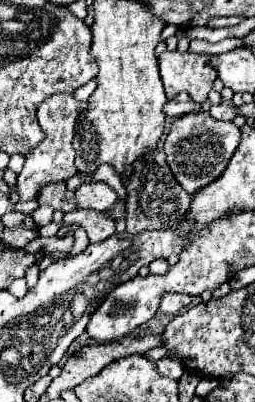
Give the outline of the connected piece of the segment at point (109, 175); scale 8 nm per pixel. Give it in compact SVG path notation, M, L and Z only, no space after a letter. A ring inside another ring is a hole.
M104 164L97 168L92 175L94 181L102 181L108 184L117 194L119 199L124 199L126 190L123 187L121 177L111 165Z

